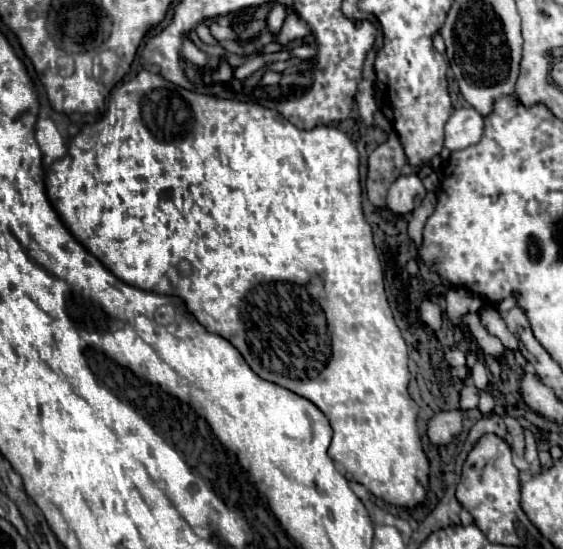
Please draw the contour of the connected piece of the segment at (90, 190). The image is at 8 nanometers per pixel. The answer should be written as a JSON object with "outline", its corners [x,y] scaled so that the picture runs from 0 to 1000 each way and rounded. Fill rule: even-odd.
{"outline":[[[250,129],[240,144],[215,151],[204,160],[208,162],[201,162],[194,177],[190,206],[179,213],[179,220],[144,231],[137,246],[119,257],[119,293],[98,293],[80,315],[83,359],[115,413],[126,417],[133,435],[144,439],[162,464],[169,464],[201,501],[208,501],[222,515],[290,537],[293,508],[300,508],[307,537],[329,548],[332,563],[346,574],[346,581],[371,607],[385,607],[403,617],[464,690],[506,705],[567,741],[591,781],[584,832],[613,858],[627,862],[631,872],[648,883],[666,905],[719,927],[734,927],[751,916],[762,894],[762,836],[751,821],[741,778],[744,741],[726,719],[730,679],[723,665],[723,628],[698,585],[684,541],[679,483],[663,446],[661,417],[645,395],[638,279],[623,253],[609,239],[584,228],[556,231],[549,239],[528,235],[485,199],[464,195],[451,186],[353,173],[318,155],[307,155],[282,133],[268,129]],[[321,475],[336,475],[336,501],[321,501]]]}

